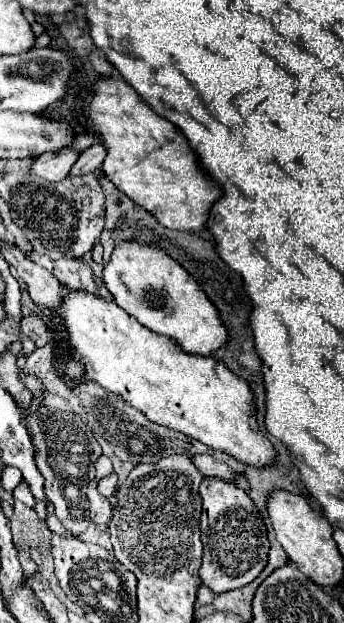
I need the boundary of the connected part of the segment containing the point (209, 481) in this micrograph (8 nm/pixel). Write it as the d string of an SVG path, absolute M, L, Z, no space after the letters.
M203 478L199 494L203 498L203 564L199 568L199 576L203 584L215 594L243 588L245 584L253 582L267 564L269 540L263 520L259 518L245 490L237 488L233 482L225 482L221 478Z

